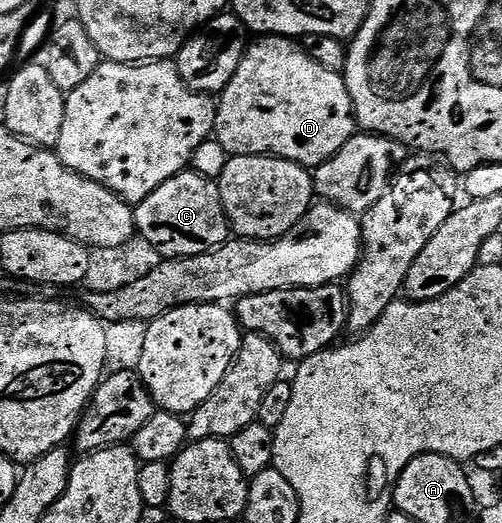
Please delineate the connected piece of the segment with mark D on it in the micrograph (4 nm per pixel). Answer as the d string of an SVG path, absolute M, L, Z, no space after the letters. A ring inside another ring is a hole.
M263 36L256 44L248 45L246 54L243 55L241 64L237 72L229 80L229 84L217 98L217 109L215 111L214 137L221 145L227 149L228 155L237 154L266 154L276 158L287 158L291 162L298 162L300 166L308 168L318 168L325 160L329 160L338 150L344 146L349 139L355 137L357 133L357 123L355 120L355 105L351 99L351 93L347 91L346 77L338 70L325 68L310 53L302 50L300 43L293 38L281 38L278 36Z

